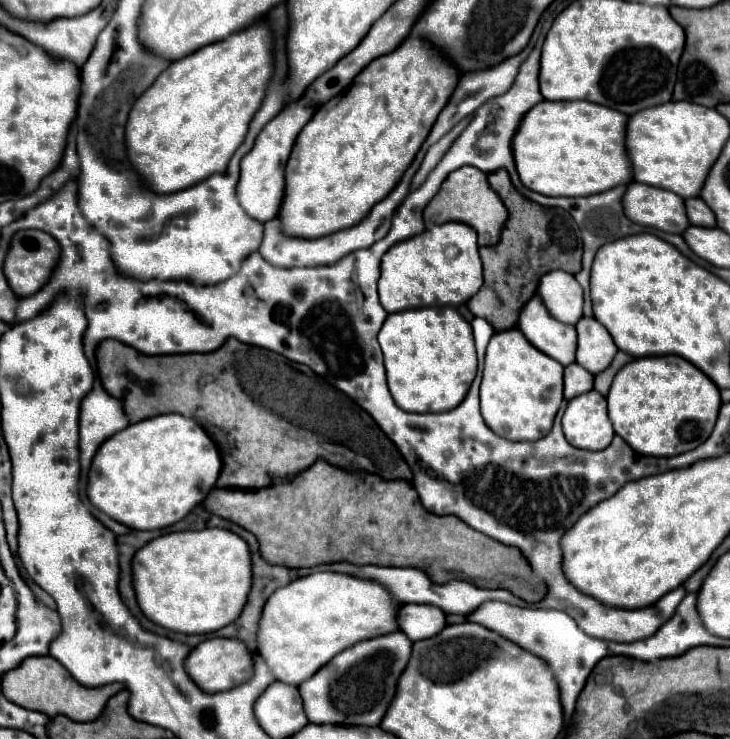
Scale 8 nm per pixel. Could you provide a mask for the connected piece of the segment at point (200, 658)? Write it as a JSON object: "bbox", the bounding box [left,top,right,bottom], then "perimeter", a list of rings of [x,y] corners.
{"bbox":[184,638,252,694],"perimeter":[[[210,638],[190,650],[190,654],[184,660],[184,670],[188,676],[192,676],[190,680],[200,690],[204,690],[208,694],[226,692],[226,690],[232,690],[234,686],[246,682],[252,676],[252,658],[242,642],[236,642],[232,638]]]}

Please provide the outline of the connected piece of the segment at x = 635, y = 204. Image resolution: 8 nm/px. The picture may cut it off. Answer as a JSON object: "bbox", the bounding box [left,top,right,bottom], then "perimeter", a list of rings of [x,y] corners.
{"bbox":[622,182,690,234],"perimeter":[[[632,182],[622,198],[622,204],[626,216],[642,226],[658,228],[670,234],[684,234],[690,226],[684,198],[672,194],[670,190]]]}

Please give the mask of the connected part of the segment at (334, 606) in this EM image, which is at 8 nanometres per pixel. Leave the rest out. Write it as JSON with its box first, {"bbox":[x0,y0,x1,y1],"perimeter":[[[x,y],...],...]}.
{"bbox":[258,572,398,686],"perimeter":[[[316,572],[272,592],[258,622],[258,654],[278,682],[298,686],[356,642],[398,630],[398,610],[388,592],[376,582],[346,574]]]}

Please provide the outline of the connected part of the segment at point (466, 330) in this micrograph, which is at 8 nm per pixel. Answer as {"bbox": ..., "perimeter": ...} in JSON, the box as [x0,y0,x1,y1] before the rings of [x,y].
{"bbox":[378,306,476,412],"perimeter":[[[452,306],[416,308],[390,314],[378,334],[384,354],[388,388],[406,412],[446,412],[456,408],[474,376],[476,348],[472,326]]]}

